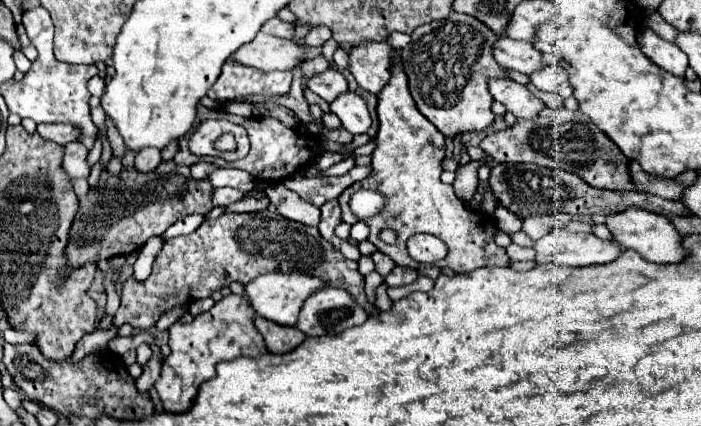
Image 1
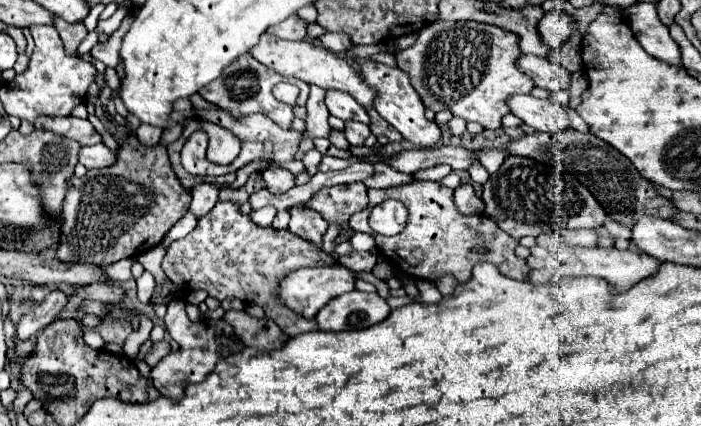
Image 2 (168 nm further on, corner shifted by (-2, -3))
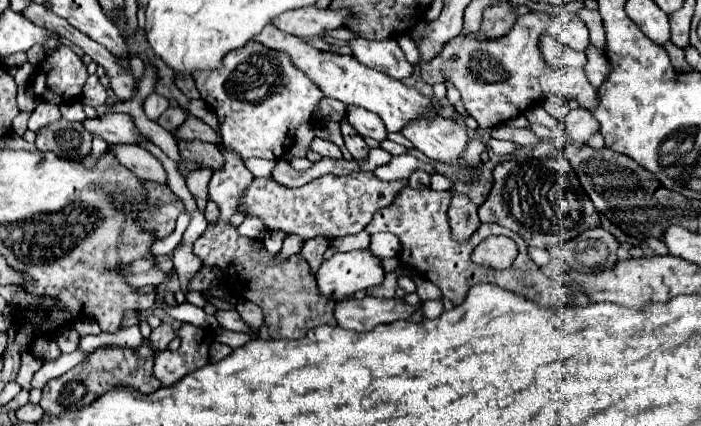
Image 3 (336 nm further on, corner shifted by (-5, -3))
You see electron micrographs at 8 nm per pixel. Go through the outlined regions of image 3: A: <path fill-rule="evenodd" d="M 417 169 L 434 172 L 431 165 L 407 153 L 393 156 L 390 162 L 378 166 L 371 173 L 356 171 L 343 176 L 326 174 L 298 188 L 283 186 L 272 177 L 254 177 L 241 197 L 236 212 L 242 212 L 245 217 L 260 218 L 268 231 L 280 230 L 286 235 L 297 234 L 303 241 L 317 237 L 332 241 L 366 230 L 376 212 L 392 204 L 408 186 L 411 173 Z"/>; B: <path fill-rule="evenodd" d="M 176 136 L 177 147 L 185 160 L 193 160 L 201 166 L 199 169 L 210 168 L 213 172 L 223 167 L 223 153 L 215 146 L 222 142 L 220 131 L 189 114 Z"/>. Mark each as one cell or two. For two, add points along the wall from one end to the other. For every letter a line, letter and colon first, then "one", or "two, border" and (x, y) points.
A: two, border (374, 172), (377, 177), (384, 180), (407, 179)
B: two, border (178, 140), (201, 139), (215, 144)

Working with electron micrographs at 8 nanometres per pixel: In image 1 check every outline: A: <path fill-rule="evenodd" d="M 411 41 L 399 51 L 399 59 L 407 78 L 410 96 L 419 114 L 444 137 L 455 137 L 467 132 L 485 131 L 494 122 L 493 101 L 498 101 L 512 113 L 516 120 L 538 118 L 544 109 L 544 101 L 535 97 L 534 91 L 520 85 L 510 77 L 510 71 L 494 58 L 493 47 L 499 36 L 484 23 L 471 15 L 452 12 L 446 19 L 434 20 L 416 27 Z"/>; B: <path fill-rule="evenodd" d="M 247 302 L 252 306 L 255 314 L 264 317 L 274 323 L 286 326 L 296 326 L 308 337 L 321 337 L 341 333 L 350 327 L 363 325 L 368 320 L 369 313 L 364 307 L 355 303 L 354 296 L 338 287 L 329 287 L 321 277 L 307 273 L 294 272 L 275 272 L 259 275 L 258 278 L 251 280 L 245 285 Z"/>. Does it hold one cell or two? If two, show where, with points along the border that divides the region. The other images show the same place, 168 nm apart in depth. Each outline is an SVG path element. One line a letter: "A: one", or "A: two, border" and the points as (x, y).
A: two, border (510, 77), (493, 77), (488, 82), (489, 92), (495, 99)
B: two, border (326, 285), (324, 288), (314, 292), (301, 305), (296, 325)

